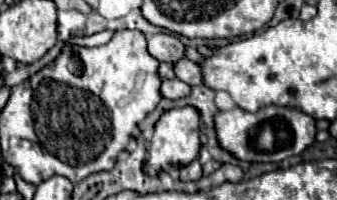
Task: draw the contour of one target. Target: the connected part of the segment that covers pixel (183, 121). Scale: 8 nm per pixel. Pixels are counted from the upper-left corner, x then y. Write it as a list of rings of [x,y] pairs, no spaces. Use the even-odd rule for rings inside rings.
[[[182,107],[182,109],[170,109],[166,111],[154,129],[154,137],[150,141],[150,153],[148,153],[148,161],[146,161],[146,173],[156,175],[158,171],[168,171],[170,167],[184,167],[188,163],[192,163],[198,157],[198,151],[202,147],[200,143],[200,117],[198,117],[198,109],[194,107]]]

